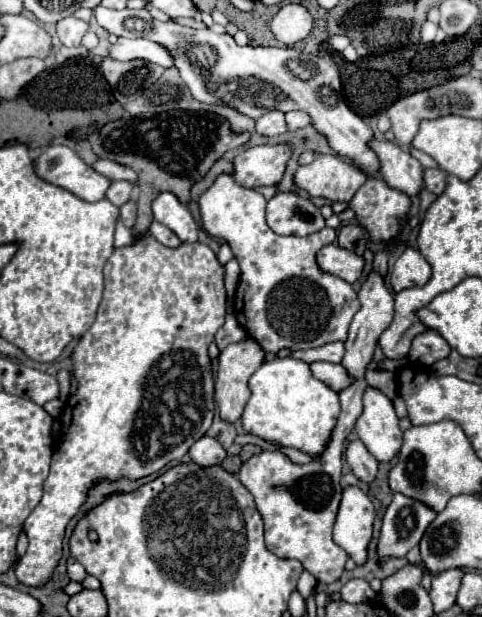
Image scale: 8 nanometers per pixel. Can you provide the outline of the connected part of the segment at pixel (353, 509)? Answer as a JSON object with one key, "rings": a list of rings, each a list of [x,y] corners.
{"rings":[[[347,487],[339,505],[333,541],[347,551],[347,555],[357,563],[365,565],[367,547],[373,537],[375,509],[369,497],[359,487]]]}

